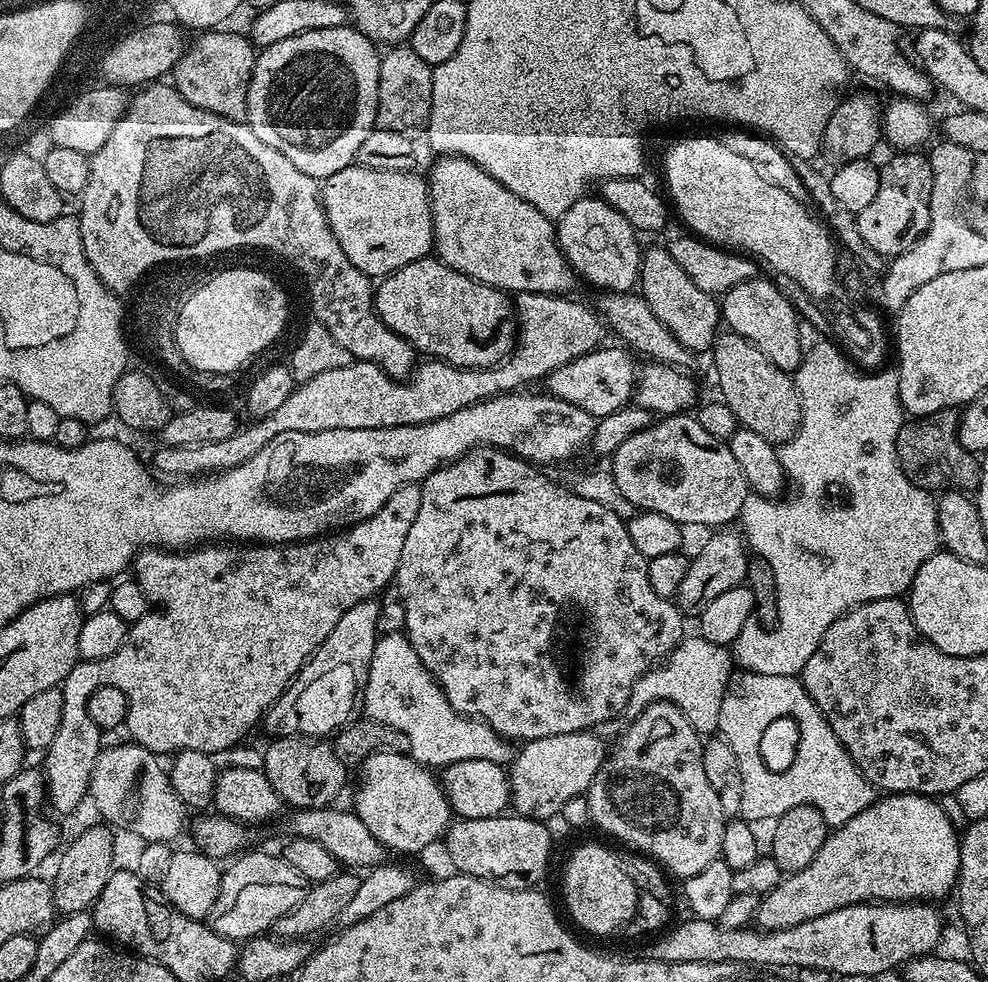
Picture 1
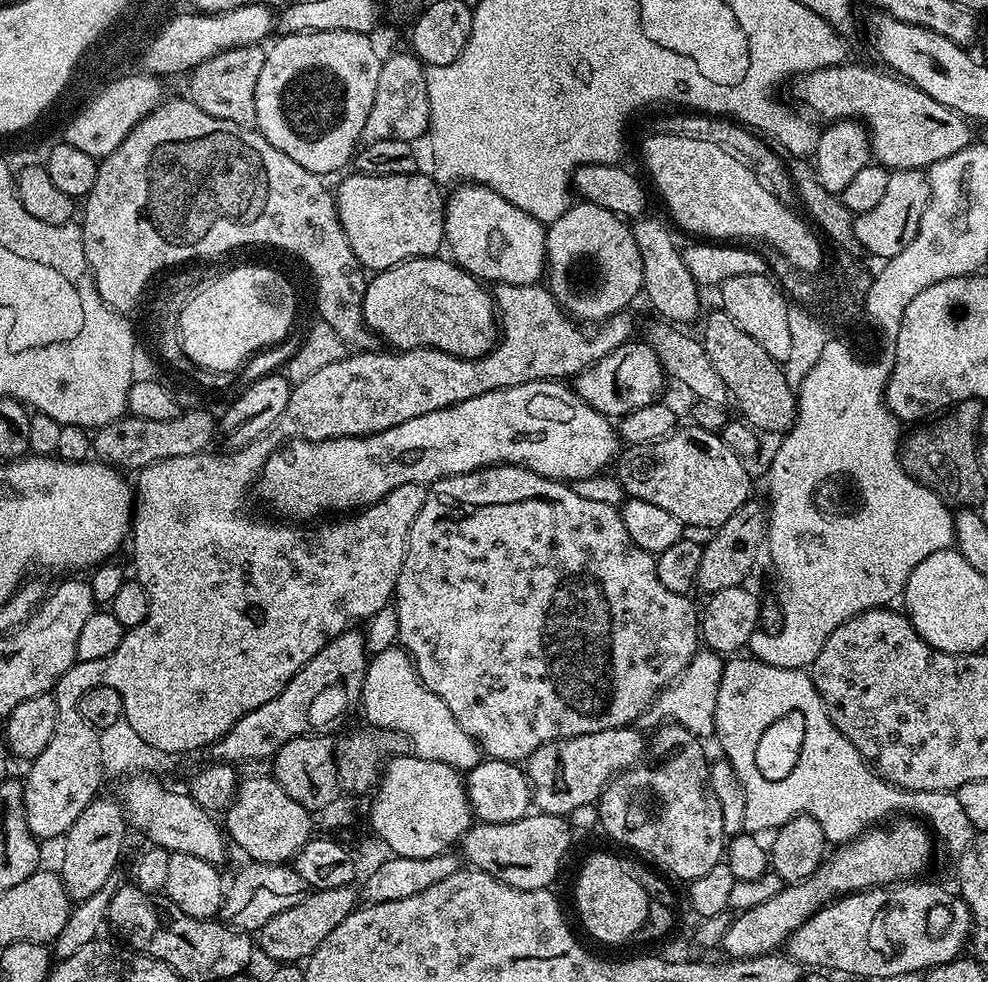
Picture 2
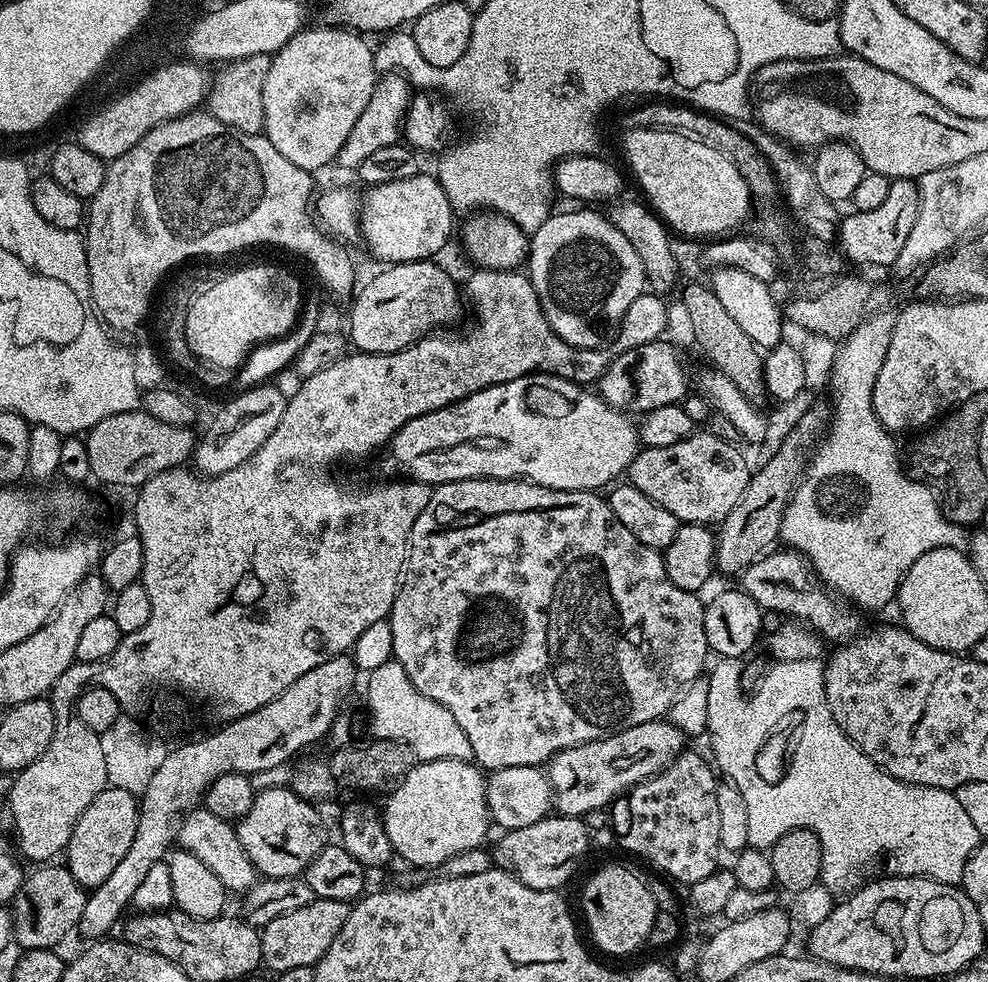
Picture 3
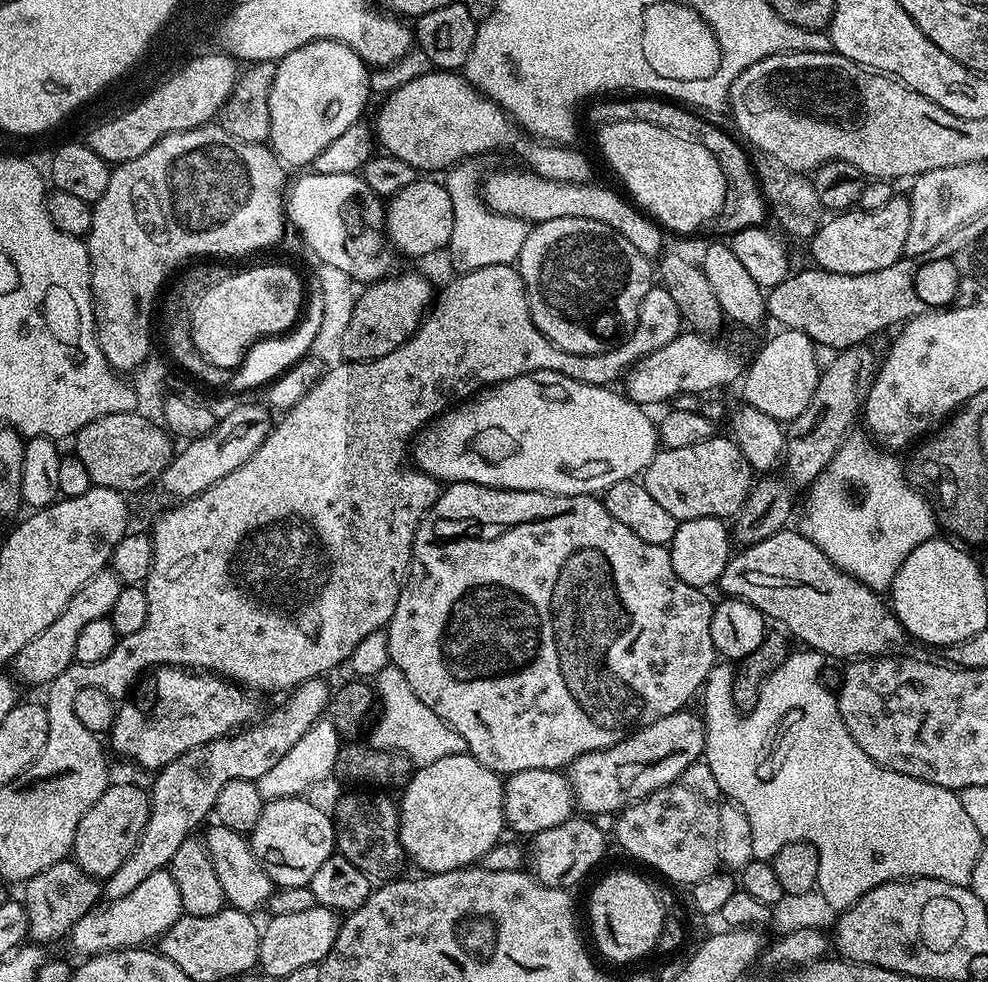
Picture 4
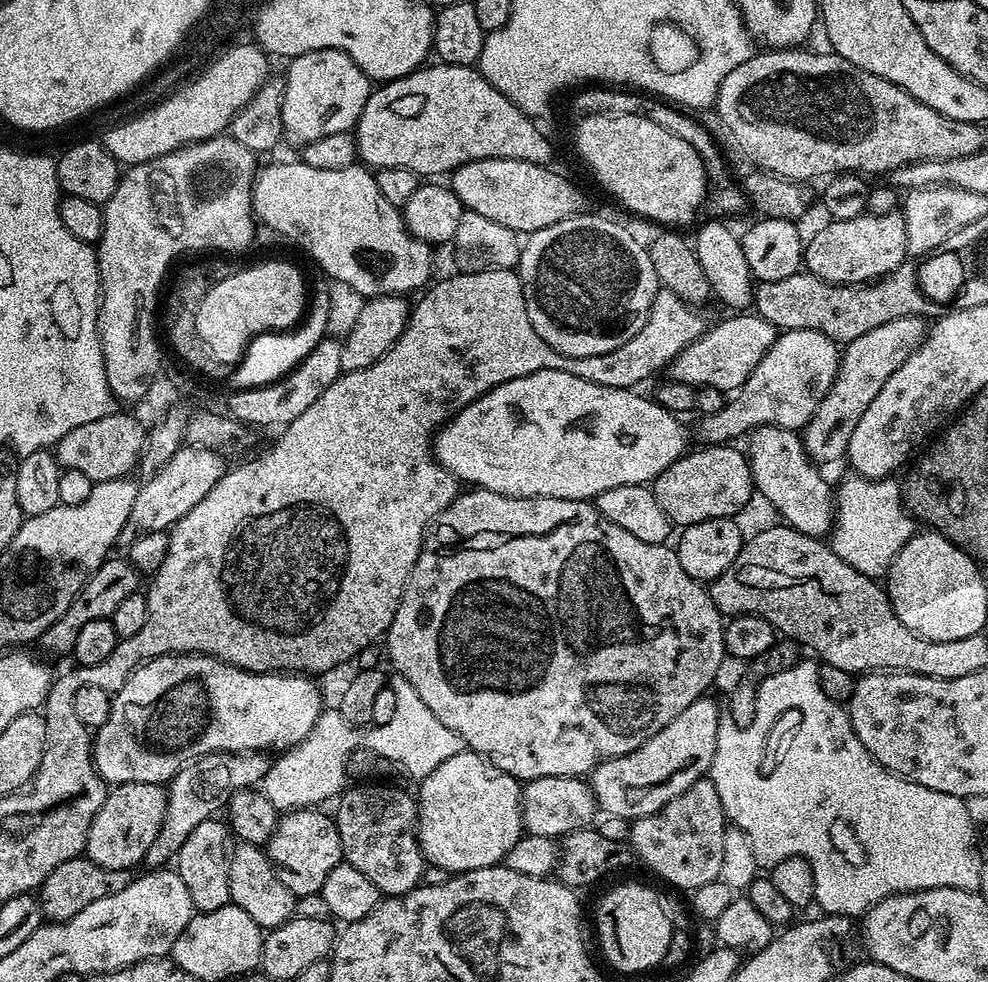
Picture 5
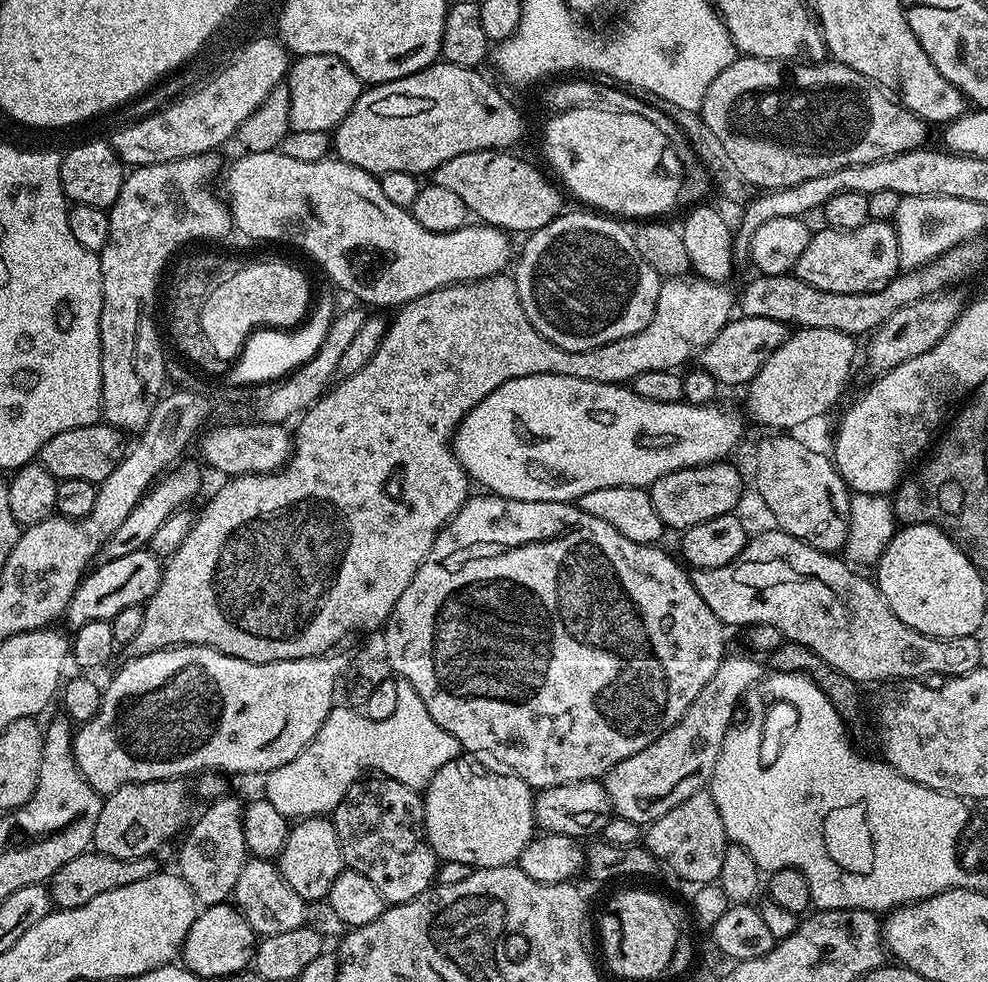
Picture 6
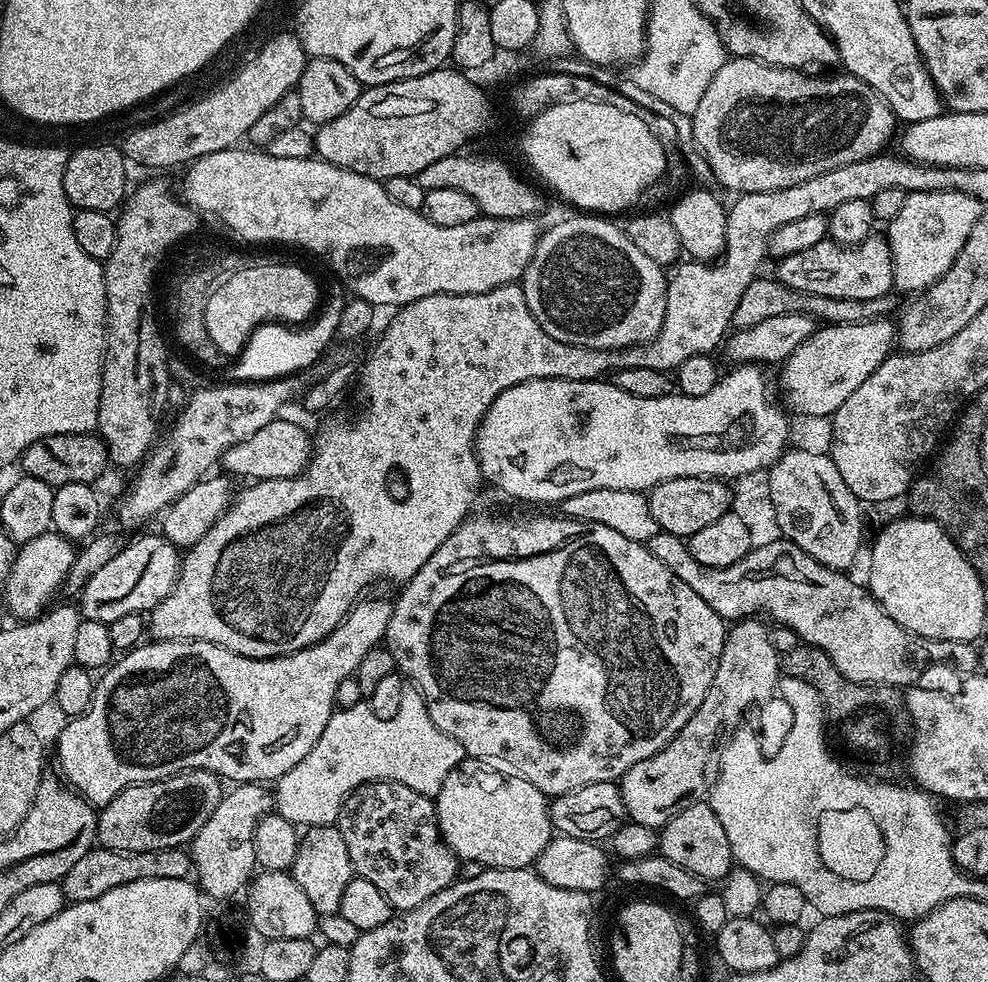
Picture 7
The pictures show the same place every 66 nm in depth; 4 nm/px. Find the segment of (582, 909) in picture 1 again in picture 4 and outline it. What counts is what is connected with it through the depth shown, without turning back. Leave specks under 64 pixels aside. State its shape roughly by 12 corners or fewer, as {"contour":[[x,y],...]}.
{"contour":[[632,872],[588,896],[592,940],[628,964],[655,949],[666,911]]}

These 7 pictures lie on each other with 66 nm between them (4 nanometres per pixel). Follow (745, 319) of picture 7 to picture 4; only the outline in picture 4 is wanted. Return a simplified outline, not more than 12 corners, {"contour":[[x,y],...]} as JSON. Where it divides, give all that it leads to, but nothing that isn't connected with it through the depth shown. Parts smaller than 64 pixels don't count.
{"contour":[[817,268],[765,297],[767,315],[840,351],[896,326],[878,271]]}

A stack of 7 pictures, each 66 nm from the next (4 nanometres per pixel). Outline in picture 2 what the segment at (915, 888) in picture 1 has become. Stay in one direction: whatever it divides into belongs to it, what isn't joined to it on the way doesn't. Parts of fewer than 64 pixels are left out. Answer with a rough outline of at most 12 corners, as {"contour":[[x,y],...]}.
{"contour":[[897,819],[837,847],[818,871],[739,913],[723,955],[777,951],[825,904],[915,881],[923,823]]}

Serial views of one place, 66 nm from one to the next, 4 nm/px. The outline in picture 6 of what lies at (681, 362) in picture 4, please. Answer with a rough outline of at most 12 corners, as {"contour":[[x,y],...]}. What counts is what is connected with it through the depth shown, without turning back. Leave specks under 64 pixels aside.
{"contour":[[741,315],[701,350],[717,385],[746,386],[790,335]]}

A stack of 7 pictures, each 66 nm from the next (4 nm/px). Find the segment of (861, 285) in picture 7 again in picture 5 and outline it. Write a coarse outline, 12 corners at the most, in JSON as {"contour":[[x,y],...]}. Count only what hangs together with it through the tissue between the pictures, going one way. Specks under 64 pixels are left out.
{"contour":[[903,211],[827,221],[803,267],[832,284],[888,276],[909,255]]}

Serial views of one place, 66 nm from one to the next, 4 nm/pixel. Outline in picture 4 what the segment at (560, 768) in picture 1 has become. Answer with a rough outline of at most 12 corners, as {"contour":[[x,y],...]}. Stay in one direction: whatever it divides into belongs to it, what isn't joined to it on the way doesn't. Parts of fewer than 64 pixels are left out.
{"contour":[[681,710],[566,775],[581,813],[645,800],[704,755],[704,722]]}

